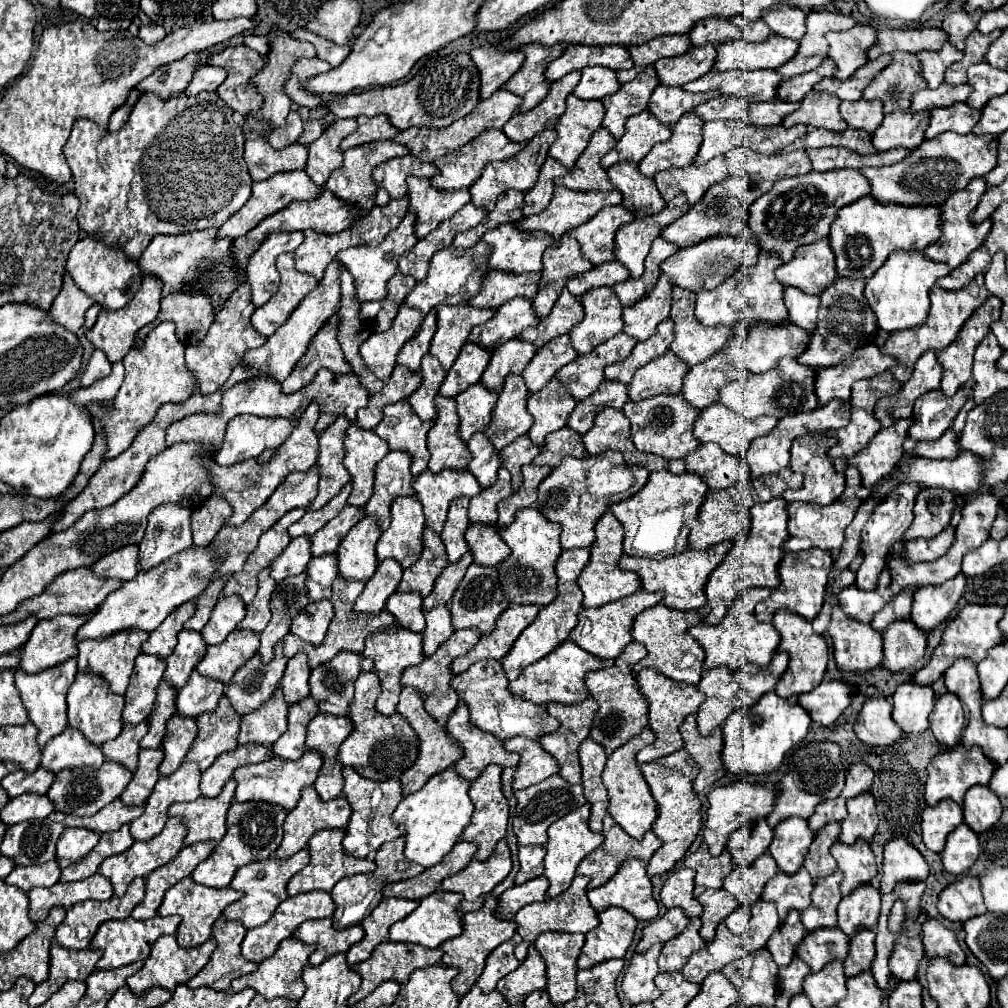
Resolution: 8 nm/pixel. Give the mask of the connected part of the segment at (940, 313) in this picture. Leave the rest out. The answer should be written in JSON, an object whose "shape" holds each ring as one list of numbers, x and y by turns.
{"shape":[[980,272,966,288,960,288,960,290,944,290,940,286,934,286,932,292,930,292,930,312,928,312,928,318,922,326,918,328,908,328,908,330,900,330,896,334,892,334,886,342,886,346,882,348,884,354,890,354,898,360,898,366,892,368,892,374,898,376,898,380,904,384,910,374,912,374,912,368,914,368,914,362,926,352,926,350,942,350,946,348,948,344,952,344,952,340,958,336,962,324,970,318,970,314,980,306,984,304,988,298,988,290,984,286,984,274]]}

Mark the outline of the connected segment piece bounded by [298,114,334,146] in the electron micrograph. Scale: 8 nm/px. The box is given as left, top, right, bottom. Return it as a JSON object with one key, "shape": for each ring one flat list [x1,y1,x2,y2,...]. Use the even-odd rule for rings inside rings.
{"shape":[[326,114,324,118,320,118,320,120,308,120,308,122,304,122,304,132,300,134,300,138,298,138,298,142,300,144,312,144,324,130,326,130,326,126,330,124,334,120,334,114]]}

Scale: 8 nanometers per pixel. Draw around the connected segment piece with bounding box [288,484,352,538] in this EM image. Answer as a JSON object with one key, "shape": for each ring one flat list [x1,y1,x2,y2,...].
{"shape":[[346,484,340,494,336,494,326,506,322,506,320,510,308,510,298,522,294,522,288,532,292,538,296,536,312,536,316,530,320,530,322,526,326,526,332,518,336,518,340,514,340,510,346,506,346,500,352,492,352,484]]}

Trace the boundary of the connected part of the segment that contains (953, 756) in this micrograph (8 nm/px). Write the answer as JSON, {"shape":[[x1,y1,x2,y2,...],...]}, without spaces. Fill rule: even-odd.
{"shape":[[958,744,950,750,944,750,944,752,936,754,930,760,924,798,930,806,938,804,942,798,952,798,956,804,962,804,966,790,976,786,976,784,988,784,990,778,992,778,994,768,996,768,996,764,982,752,980,746,972,746,970,750,966,750,962,744]]}

